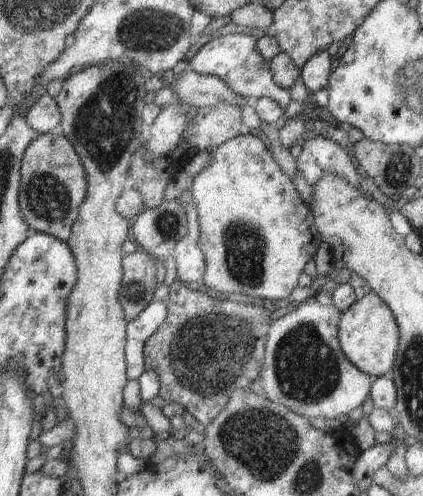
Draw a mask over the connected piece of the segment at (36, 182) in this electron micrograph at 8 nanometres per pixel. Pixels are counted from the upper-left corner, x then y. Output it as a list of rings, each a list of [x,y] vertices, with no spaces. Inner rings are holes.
[[[40,134],[27,150],[22,172],[21,203],[27,223],[37,232],[51,233],[69,243],[81,206],[90,194],[90,179],[75,144],[63,134]]]

